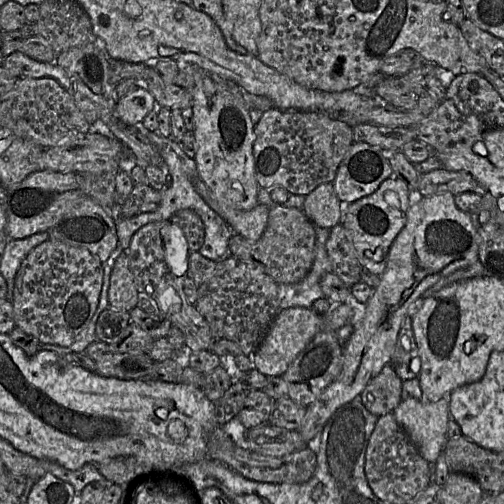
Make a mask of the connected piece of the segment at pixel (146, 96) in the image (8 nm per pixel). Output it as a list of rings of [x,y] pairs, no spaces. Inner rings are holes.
[[[137,87],[116,104],[119,120],[129,126],[136,126],[157,106],[152,93],[145,87]]]

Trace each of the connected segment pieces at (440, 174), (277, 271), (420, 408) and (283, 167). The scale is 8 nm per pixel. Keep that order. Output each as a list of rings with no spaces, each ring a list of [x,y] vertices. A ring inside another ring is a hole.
[[[444,168],[435,169],[420,176],[417,191],[423,196],[432,196],[450,192],[454,196],[473,192],[484,196],[487,188],[465,171],[448,171]]]
[[[275,204],[269,208],[266,229],[257,241],[249,241],[234,234],[229,240],[229,255],[234,258],[260,264],[278,284],[301,281],[310,271],[315,258],[316,227],[302,209]]]
[[[447,396],[433,402],[402,399],[392,411],[397,423],[429,464],[436,462],[447,441],[450,419]]]
[[[269,108],[263,111],[254,126],[253,152],[258,185],[265,189],[281,186],[290,194],[306,196],[323,183],[333,183],[338,167],[353,143],[353,127],[335,116],[315,111]]]

